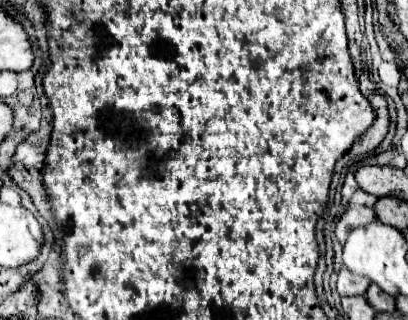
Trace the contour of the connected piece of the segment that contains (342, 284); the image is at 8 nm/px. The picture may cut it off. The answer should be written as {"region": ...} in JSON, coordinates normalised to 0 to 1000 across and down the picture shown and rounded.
{"region":[[[836,838],[831,850],[831,875],[826,875],[826,913],[831,925],[895,925],[900,900],[904,900],[904,875],[900,869],[880,869],[880,863],[865,863],[855,844]]]}

